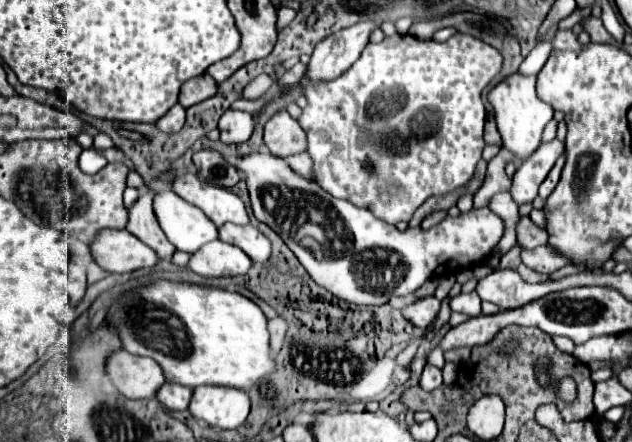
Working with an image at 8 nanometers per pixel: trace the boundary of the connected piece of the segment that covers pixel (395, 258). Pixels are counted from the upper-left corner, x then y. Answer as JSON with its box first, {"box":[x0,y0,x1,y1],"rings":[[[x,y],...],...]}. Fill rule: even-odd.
{"box":[236,153,504,305],"rings":[[[248,153],[238,157],[236,169],[240,169],[246,175],[246,185],[250,191],[250,201],[252,201],[252,211],[258,221],[270,225],[282,241],[296,251],[296,257],[304,265],[306,271],[314,271],[314,281],[322,287],[326,287],[332,295],[338,299],[356,303],[356,305],[382,305],[392,297],[394,287],[404,281],[404,295],[414,293],[416,289],[422,287],[422,283],[430,277],[442,277],[456,273],[460,267],[474,267],[482,263],[496,243],[500,241],[504,233],[502,219],[494,215],[488,207],[482,209],[472,209],[468,213],[460,213],[458,217],[446,217],[442,223],[434,225],[432,229],[424,231],[422,227],[416,229],[406,229],[398,231],[394,225],[388,225],[380,219],[376,219],[370,211],[354,207],[346,199],[336,199],[324,189],[320,189],[316,183],[302,179],[298,173],[294,173],[282,157],[276,157],[272,153]],[[322,225],[324,235],[312,237],[310,227]]]}

